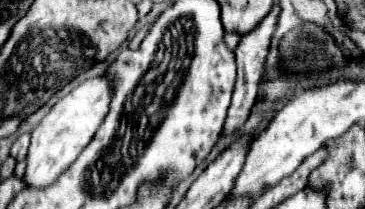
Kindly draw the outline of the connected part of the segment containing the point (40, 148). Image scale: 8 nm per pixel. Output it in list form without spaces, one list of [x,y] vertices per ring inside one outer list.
[[[104,75],[80,83],[66,97],[62,97],[32,131],[32,143],[26,157],[28,163],[24,177],[26,185],[48,187],[48,183],[54,183],[56,177],[62,175],[92,141],[104,117],[108,115],[110,101],[112,101],[112,81]]]

